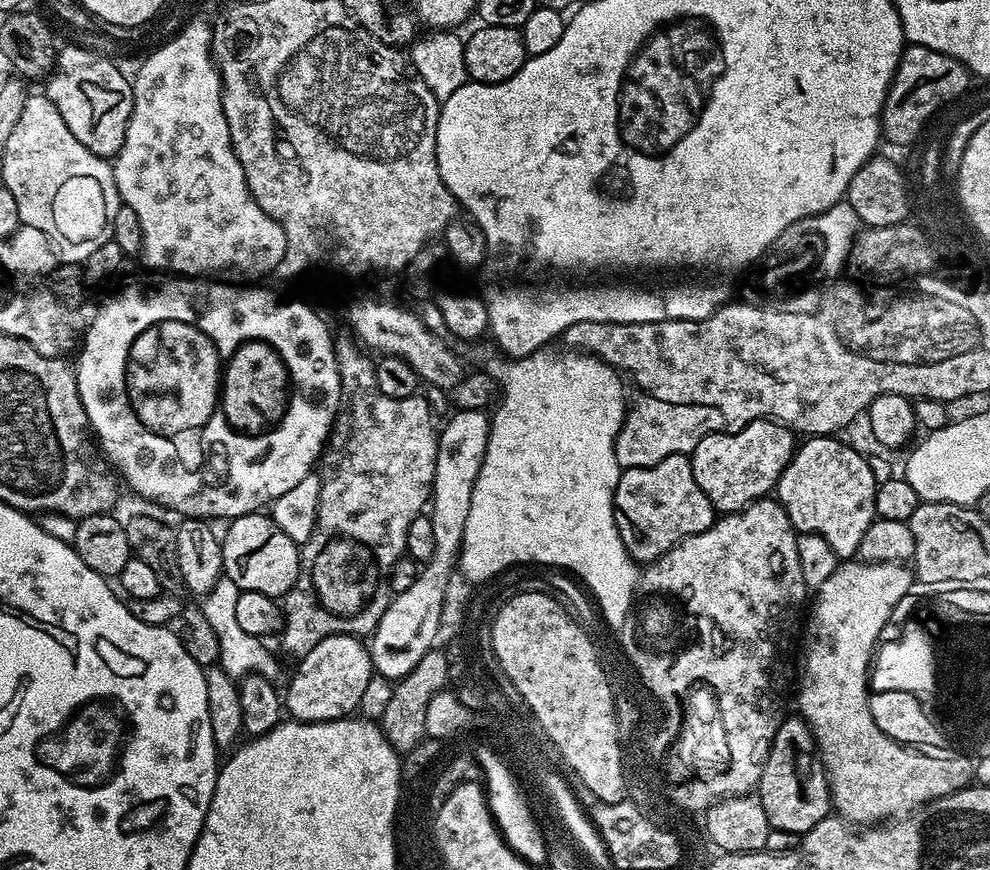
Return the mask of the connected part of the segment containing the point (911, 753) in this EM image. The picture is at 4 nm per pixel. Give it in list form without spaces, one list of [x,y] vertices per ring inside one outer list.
[[[848,558],[837,563],[834,574],[822,582],[822,586],[815,589],[816,601],[812,604],[812,617],[808,620],[808,645],[804,648],[804,681],[800,684],[800,709],[799,715],[808,723],[808,729],[812,732],[812,739],[816,741],[816,751],[820,757],[824,771],[828,773],[828,788],[832,792],[832,806],[839,815],[853,825],[876,826],[881,822],[891,821],[901,814],[907,813],[913,808],[919,808],[921,804],[929,804],[931,800],[936,800],[946,794],[954,794],[958,790],[969,787],[974,780],[974,764],[964,756],[936,756],[940,754],[925,754],[915,747],[909,747],[895,741],[894,738],[887,737],[874,722],[874,716],[870,712],[868,705],[870,695],[870,665],[873,663],[874,653],[881,643],[881,632],[888,621],[892,620],[892,611],[898,605],[902,597],[914,588],[914,572],[907,563],[895,564],[894,562],[878,562],[869,564],[859,558]]]

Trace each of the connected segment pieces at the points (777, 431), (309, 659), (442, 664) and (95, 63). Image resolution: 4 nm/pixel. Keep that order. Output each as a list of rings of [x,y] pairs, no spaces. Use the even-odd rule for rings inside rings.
[[[771,418],[750,422],[737,432],[711,432],[690,454],[694,482],[702,486],[702,494],[710,498],[717,513],[740,512],[775,489],[797,447],[792,429]]]
[[[331,636],[314,650],[299,657],[296,673],[288,684],[288,693],[282,696],[283,707],[293,720],[305,724],[343,720],[351,717],[360,704],[360,699],[368,692],[368,683],[374,677],[372,653],[359,636]]]
[[[433,650],[422,654],[418,666],[414,666],[410,674],[406,674],[391,685],[392,693],[384,704],[384,713],[378,717],[378,723],[396,753],[405,754],[428,736],[426,710],[430,707],[430,698],[434,698],[434,694],[445,691],[447,684],[444,683],[447,680],[448,656],[444,652]]]
[[[79,46],[61,47],[56,54],[56,65],[47,77],[46,95],[62,114],[62,122],[70,126],[70,134],[94,154],[115,158],[126,138],[126,126],[132,113],[132,80],[120,73],[121,65],[97,52]]]

